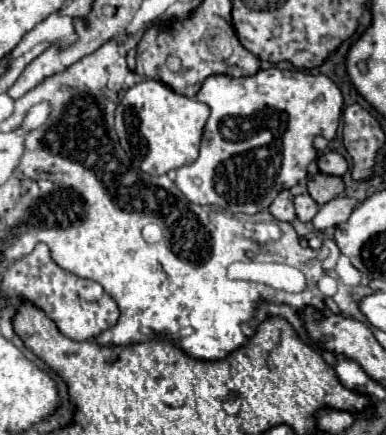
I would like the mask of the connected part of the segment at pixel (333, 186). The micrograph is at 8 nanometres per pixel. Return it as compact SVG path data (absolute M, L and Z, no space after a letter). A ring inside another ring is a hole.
M314 175L314 177L308 179L308 193L318 205L324 205L330 199L334 199L334 197L344 193L344 183L342 183L340 177Z

